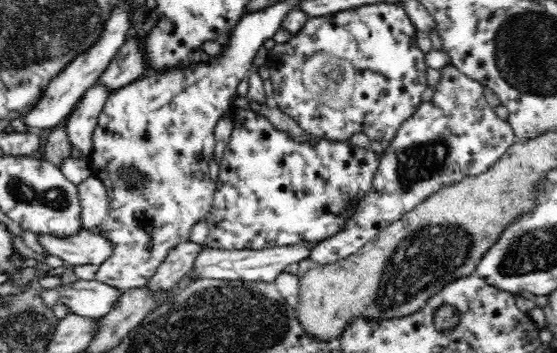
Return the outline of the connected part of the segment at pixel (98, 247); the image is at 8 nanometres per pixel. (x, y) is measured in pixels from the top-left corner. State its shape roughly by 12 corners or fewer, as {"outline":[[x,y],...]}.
{"outline":[[82,229],[63,241],[38,235],[47,254],[66,264],[102,264],[112,243]]}

